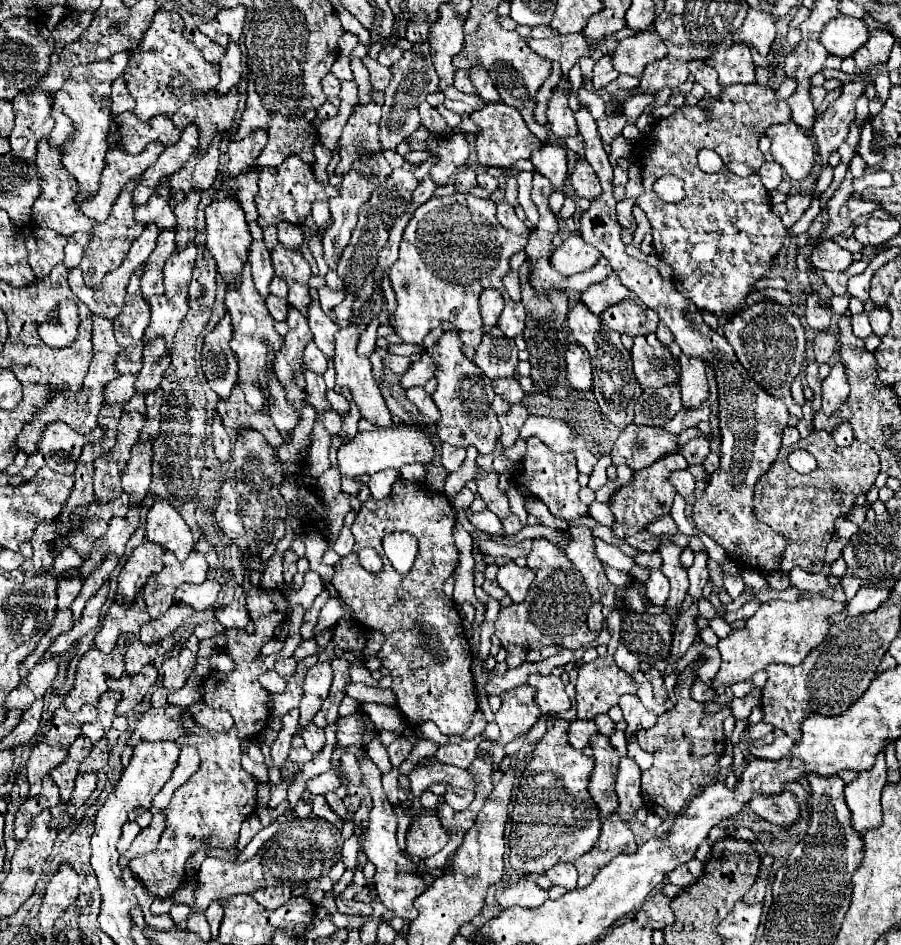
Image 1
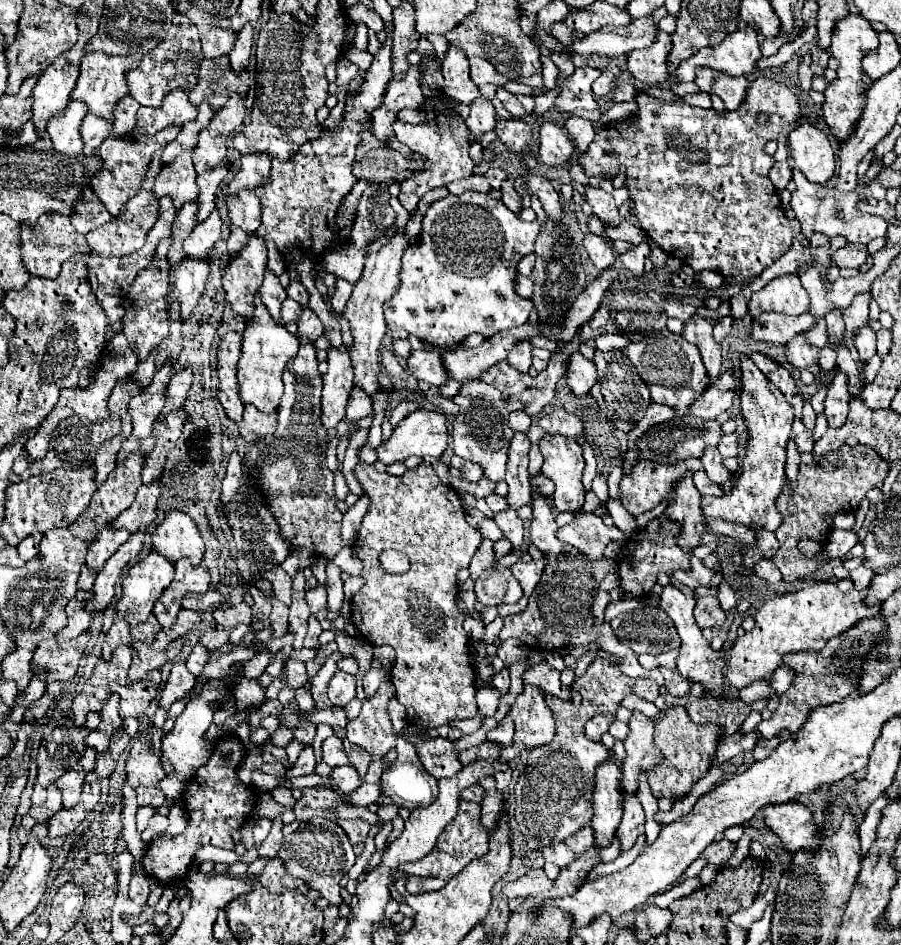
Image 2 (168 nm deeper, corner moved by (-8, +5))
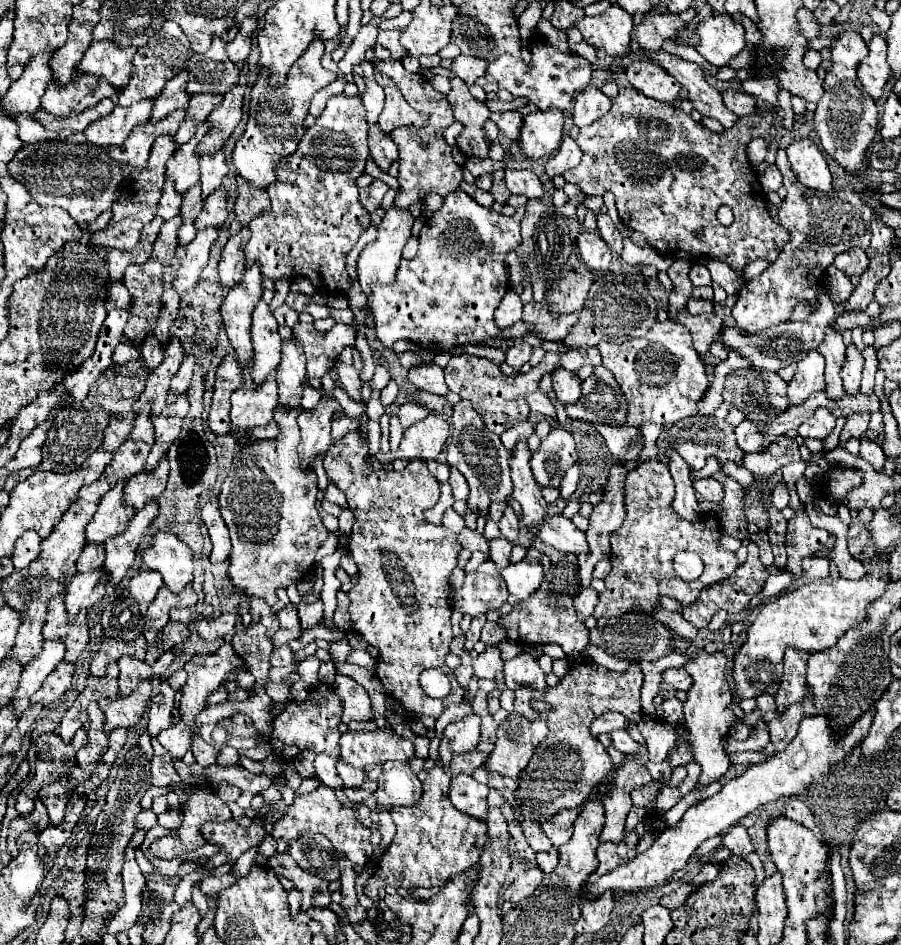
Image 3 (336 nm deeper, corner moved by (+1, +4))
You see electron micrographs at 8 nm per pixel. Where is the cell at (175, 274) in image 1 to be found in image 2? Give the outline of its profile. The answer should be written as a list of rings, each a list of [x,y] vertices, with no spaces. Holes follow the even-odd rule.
[[[213,209],[211,215],[199,223],[193,233],[185,239],[185,255],[191,255],[195,259],[201,259],[203,255],[209,255],[213,245],[221,239],[221,217],[219,211]]]

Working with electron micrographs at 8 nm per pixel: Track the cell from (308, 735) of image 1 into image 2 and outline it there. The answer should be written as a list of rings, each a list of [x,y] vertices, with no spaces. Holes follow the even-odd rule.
[[[329,737],[325,743],[323,743],[323,761],[329,765],[329,767],[341,767],[341,765],[347,765],[349,759],[347,759],[347,751],[343,747],[343,741],[339,737]]]

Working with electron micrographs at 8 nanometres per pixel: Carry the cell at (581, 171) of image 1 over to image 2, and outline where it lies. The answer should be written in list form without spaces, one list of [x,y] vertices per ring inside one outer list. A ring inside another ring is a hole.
[[[585,185],[585,199],[587,203],[593,207],[593,213],[605,223],[605,225],[611,225],[611,227],[619,227],[621,223],[621,215],[615,207],[615,201],[609,193],[605,193],[603,189],[593,189],[589,185]]]

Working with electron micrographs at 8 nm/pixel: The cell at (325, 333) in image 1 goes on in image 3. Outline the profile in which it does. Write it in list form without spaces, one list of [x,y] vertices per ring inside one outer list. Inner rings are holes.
[[[322,394],[316,408],[306,410],[298,416],[298,426],[302,430],[302,440],[298,452],[302,456],[302,466],[312,466],[316,454],[326,452],[330,446],[330,424],[342,412],[340,402],[334,394]]]

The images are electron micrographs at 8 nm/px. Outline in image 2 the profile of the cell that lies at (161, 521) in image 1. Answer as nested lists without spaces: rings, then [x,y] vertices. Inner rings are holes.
[[[169,511],[153,531],[153,547],[159,555],[171,563],[189,559],[191,565],[199,565],[205,553],[203,539],[193,519],[181,511]]]

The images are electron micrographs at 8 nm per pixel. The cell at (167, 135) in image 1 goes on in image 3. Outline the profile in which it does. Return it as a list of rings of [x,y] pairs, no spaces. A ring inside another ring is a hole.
[[[180,72],[172,80],[166,82],[166,88],[160,92],[160,96],[154,98],[154,108],[152,108],[152,116],[150,116],[152,124],[164,120],[174,110],[186,110],[186,104],[190,102],[190,96],[184,88],[186,82],[188,82],[186,72]]]

